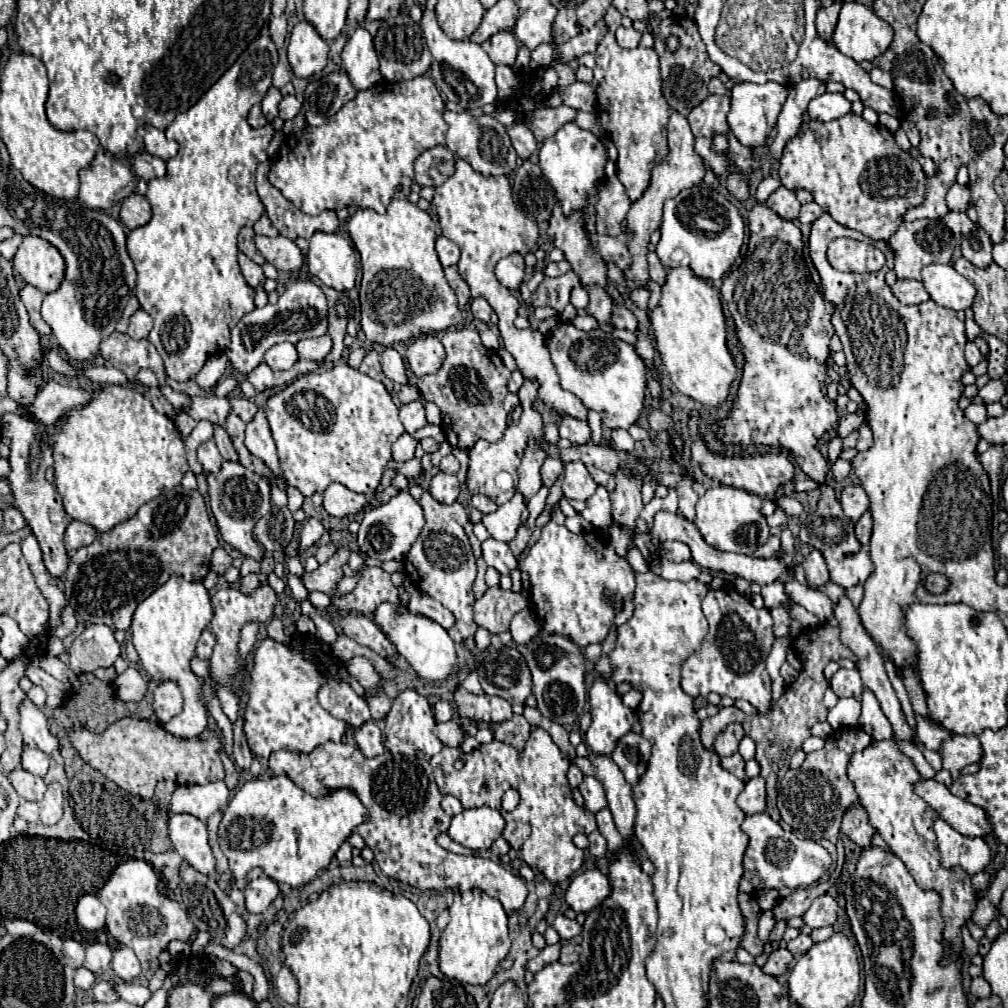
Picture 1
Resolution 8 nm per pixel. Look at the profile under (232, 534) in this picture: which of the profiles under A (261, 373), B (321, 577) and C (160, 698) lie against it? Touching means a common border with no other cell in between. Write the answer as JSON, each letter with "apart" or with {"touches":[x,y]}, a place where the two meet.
{"A":"apart","B":"apart","C":"apart"}

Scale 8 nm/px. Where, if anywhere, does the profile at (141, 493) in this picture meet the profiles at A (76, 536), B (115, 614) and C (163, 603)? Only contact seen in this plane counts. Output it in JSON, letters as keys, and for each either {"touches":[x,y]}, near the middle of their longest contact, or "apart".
{"A":{"touches":[86,523]},"B":{"touches":[138,509]},"C":"apart"}

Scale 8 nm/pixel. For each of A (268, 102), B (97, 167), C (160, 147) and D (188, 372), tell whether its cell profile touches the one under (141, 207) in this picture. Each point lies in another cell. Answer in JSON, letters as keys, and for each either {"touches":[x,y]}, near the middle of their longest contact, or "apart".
{"A":"apart","B":{"touches":[127,197]},"C":"apart","D":{"touches":[149,219]}}

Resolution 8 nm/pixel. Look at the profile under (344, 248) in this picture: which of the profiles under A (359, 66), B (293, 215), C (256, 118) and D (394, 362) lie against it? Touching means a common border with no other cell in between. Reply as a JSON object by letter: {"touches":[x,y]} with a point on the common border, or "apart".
{"A":"apart","B":{"touches":[322,231]},"C":"apart","D":"apart"}

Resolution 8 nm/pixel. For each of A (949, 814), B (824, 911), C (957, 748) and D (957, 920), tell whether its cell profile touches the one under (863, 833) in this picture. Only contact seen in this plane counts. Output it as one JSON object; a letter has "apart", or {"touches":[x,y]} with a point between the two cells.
{"A":"apart","B":"apart","C":"apart","D":{"touches":[867,817]}}

